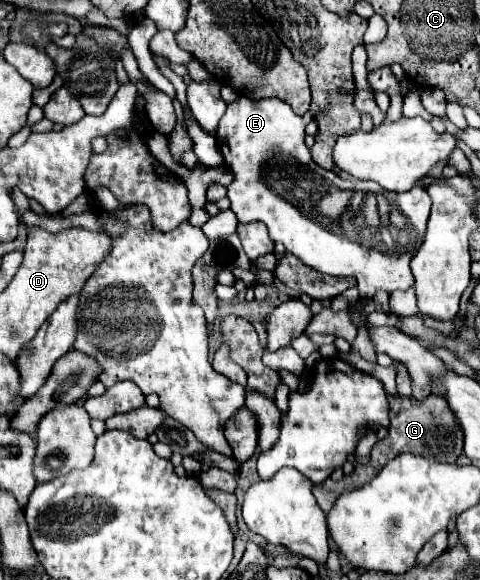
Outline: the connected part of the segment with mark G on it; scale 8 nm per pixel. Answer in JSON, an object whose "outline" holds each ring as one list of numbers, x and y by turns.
{"outline":[[429,395,425,401,415,401,411,399,403,399,403,397,389,397,389,405,391,405,391,425,389,425,389,435,383,441,377,441,373,451,371,451,371,461,367,465,355,465,355,471,349,477,343,477,341,481,323,481,319,485,313,485,313,495,317,499,317,505,329,513,329,509,333,507,335,499,343,493,343,491,353,491,363,487,365,483,369,483,391,459,395,459,401,453,423,453,423,455,431,455,437,461,455,461,461,453,463,453,463,431,459,429,459,425,455,425,453,413,447,405,447,401,443,401,443,397,439,395]]}

